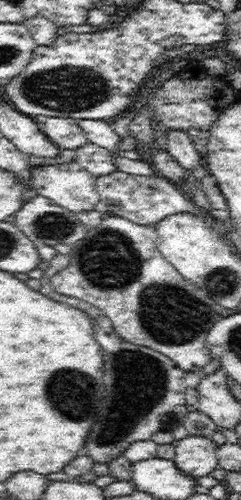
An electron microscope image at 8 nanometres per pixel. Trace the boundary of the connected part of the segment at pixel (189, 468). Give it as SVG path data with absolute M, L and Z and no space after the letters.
M189 435L175 446L173 461L182 473L197 480L218 468L217 448L209 437Z

